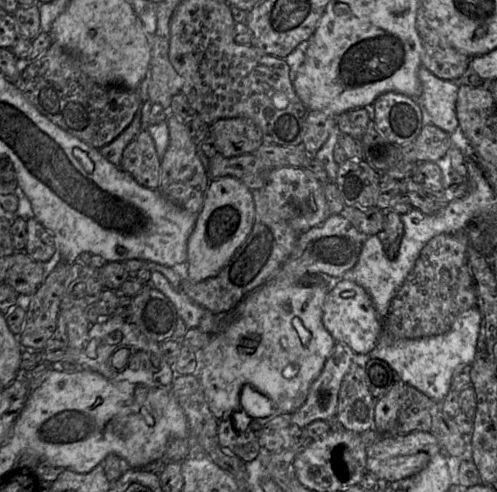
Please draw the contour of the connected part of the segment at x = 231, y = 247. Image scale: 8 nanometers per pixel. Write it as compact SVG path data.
M231 176L211 179L195 227L188 239L188 279L199 282L216 276L250 234L254 216L252 192L243 182Z

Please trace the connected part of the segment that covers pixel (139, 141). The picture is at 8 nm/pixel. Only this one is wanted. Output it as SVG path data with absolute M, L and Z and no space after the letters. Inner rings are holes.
M141 130L125 147L120 167L140 185L158 189L160 183L160 159L149 132Z

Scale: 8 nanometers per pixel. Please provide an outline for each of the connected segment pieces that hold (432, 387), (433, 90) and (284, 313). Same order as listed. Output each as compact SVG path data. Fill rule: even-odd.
M475 306L462 314L444 334L417 339L395 338L385 327L375 348L367 356L361 356L364 363L377 358L388 363L395 375L405 384L413 386L432 400L441 402L450 391L453 373L459 366L472 365L480 332L481 315Z
M423 65L418 77L421 84L418 103L427 111L433 125L452 135L458 128L455 105L459 84L438 78Z
M302 234L283 263L278 273L262 286L248 293L235 307L237 318L221 333L212 337L209 343L201 349L201 370L199 381L201 383L207 404L217 420L232 418L234 412L240 410L240 391L245 384L250 384L259 392L267 396L272 405L273 412L270 417L252 419L250 427L256 432L267 422L281 414L292 414L305 402L311 384L320 375L326 360L332 354L336 345L335 339L326 330L322 322L322 308L330 287L324 285L301 286L299 279L305 274L316 273L306 269L305 251ZM298 318L310 332L311 338L307 345L303 345L298 332L292 325L292 319Z

